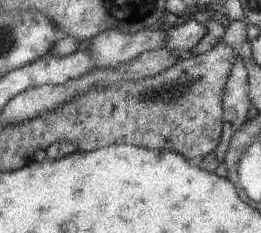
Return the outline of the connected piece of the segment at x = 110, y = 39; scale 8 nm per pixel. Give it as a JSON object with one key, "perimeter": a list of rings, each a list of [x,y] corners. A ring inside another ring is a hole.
{"perimeter":[[[164,23],[152,29],[142,29],[132,35],[120,33],[117,29],[109,29],[95,35],[85,50],[94,61],[94,69],[103,70],[120,63],[126,64],[154,48],[162,48],[166,41],[164,30]]]}

